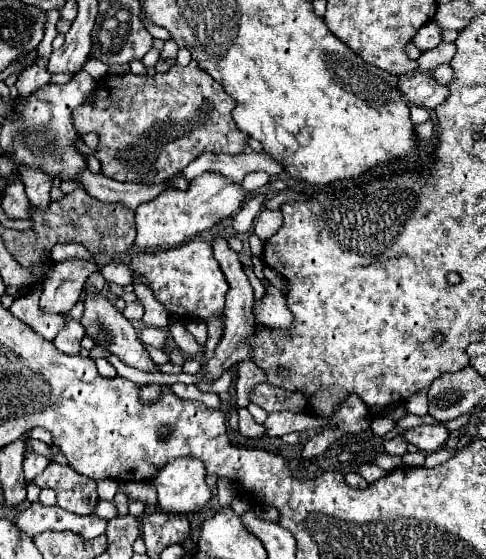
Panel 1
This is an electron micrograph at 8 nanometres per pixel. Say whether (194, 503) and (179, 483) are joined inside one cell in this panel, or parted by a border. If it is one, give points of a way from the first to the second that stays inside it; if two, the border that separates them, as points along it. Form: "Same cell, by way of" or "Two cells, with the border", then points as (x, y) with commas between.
Same cell, by way of (192, 483)

